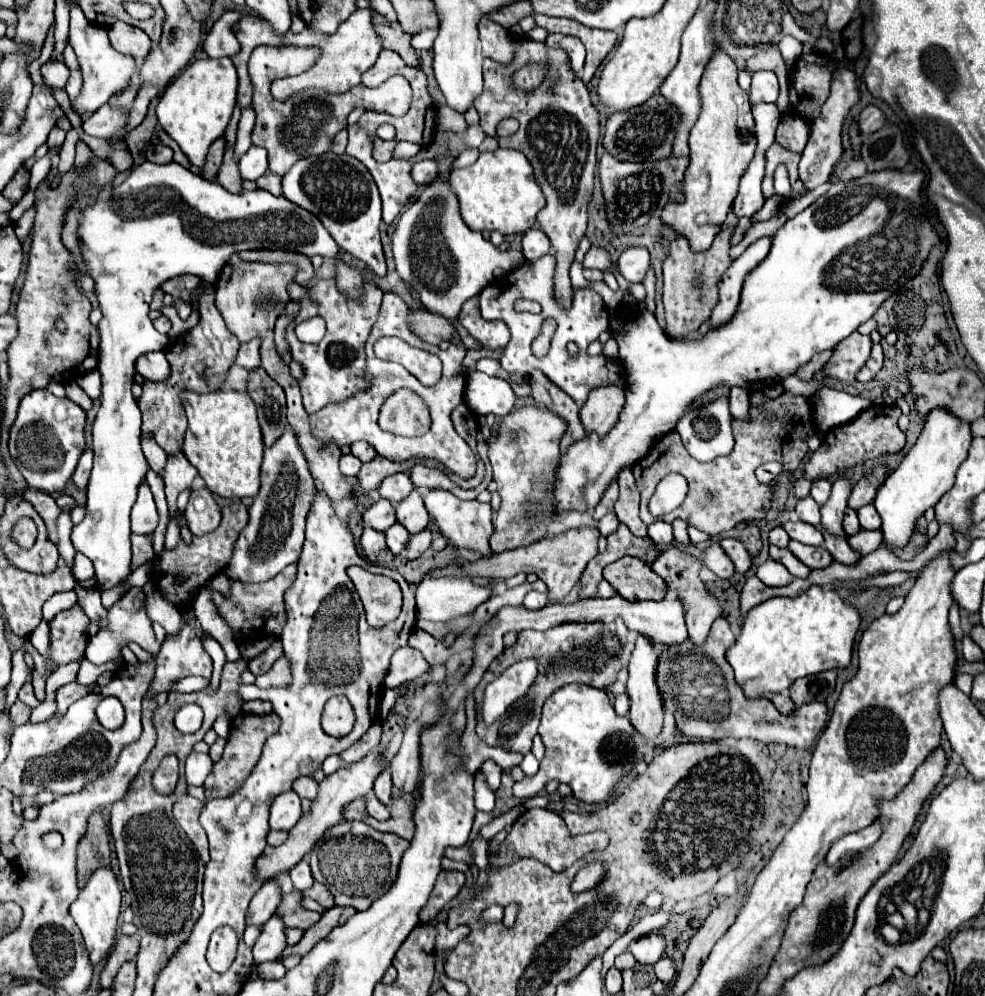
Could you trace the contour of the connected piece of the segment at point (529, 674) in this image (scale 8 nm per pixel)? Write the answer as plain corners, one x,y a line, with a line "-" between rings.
524,659
508,667
498,679
488,683
482,699
482,721
486,725
498,721
506,709
526,697
538,679
538,661

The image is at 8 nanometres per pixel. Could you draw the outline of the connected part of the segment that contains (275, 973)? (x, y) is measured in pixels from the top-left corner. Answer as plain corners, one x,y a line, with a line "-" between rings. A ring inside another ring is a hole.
280,961
265,962
258,966
258,976
263,979
280,979
287,970

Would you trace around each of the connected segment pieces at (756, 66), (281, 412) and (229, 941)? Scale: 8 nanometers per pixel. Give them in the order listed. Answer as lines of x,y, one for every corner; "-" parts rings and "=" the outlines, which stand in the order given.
774,45
766,51
760,51
758,55
750,57
746,63
748,71
760,71
760,69
770,69
778,75
780,81
780,97
776,101
780,113
786,113
790,109
790,101
788,101
788,73
786,73
786,65
784,65
784,57
780,53
780,49
=
254,369
248,375
248,395
258,407
258,421
264,443
270,445
286,427
286,395
284,389
264,371
=
218,927
212,933
212,939
210,939
210,945
208,945
206,957
208,957
210,967
218,973
226,971
236,957
236,945
238,945
236,933
230,927

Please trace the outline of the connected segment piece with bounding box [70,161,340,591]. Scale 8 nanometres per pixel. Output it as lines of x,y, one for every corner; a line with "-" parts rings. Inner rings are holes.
144,161
136,167
122,185
114,189
104,189
92,205
82,209
84,221
80,223
82,255
88,273
96,281
96,295
102,309
100,329
100,359
98,371
102,375
102,399
92,425
92,449
94,449
94,469
88,481
88,503
86,517
74,527
72,543
76,551
84,553
96,569
96,587
100,591
118,587
132,575
132,541
130,541
130,511
136,501
138,485
142,483
148,463
140,447
142,435
142,413
132,397
132,383
136,375
136,359
150,351
162,351
168,337
158,333
148,317
148,305
152,301
154,289
158,289
166,279
178,275
196,275
202,281
216,283
222,267
228,263
232,253
246,249
284,249
296,251
306,257
322,255
336,257
340,247
334,243
330,233
324,229
318,217
310,211
288,201
284,195
272,195
266,189
230,193
218,181
208,181
198,173
172,161
166,165
156,165

